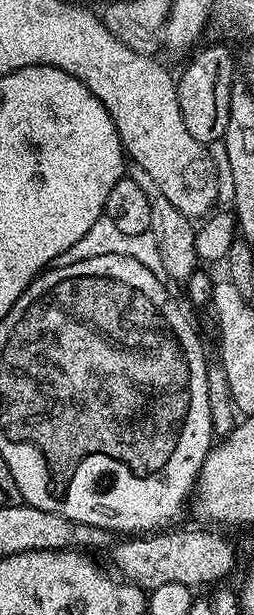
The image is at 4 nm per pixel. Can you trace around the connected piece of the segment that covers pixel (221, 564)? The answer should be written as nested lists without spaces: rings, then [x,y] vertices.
[[[179,529],[176,533],[167,532],[171,531],[123,539],[110,550],[112,563],[132,585],[137,585],[144,591],[154,591],[167,585],[207,585],[210,581],[219,581],[230,575],[231,568],[235,565],[235,545],[229,538],[222,537],[219,533],[210,533],[207,529]]]

